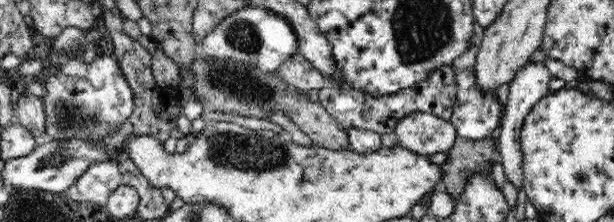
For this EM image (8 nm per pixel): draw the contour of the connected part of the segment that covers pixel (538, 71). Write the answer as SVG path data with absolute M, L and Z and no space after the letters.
M529 60L509 82L509 97L501 118L502 125L500 126L500 136L497 139L497 150L501 158L500 166L506 176L505 180L512 183L517 192L524 188L523 155L520 143L521 124L530 108L550 91L548 82L552 77L544 61Z

